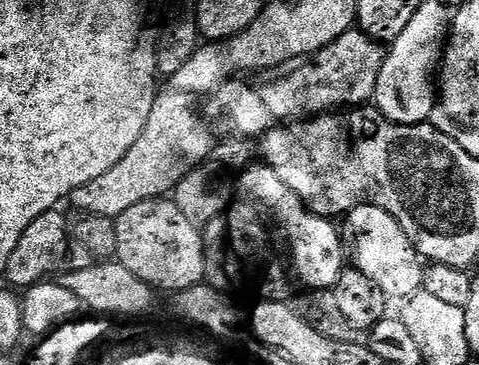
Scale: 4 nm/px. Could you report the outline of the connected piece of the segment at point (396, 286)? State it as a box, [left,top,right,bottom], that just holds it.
[341,206,424,301]

